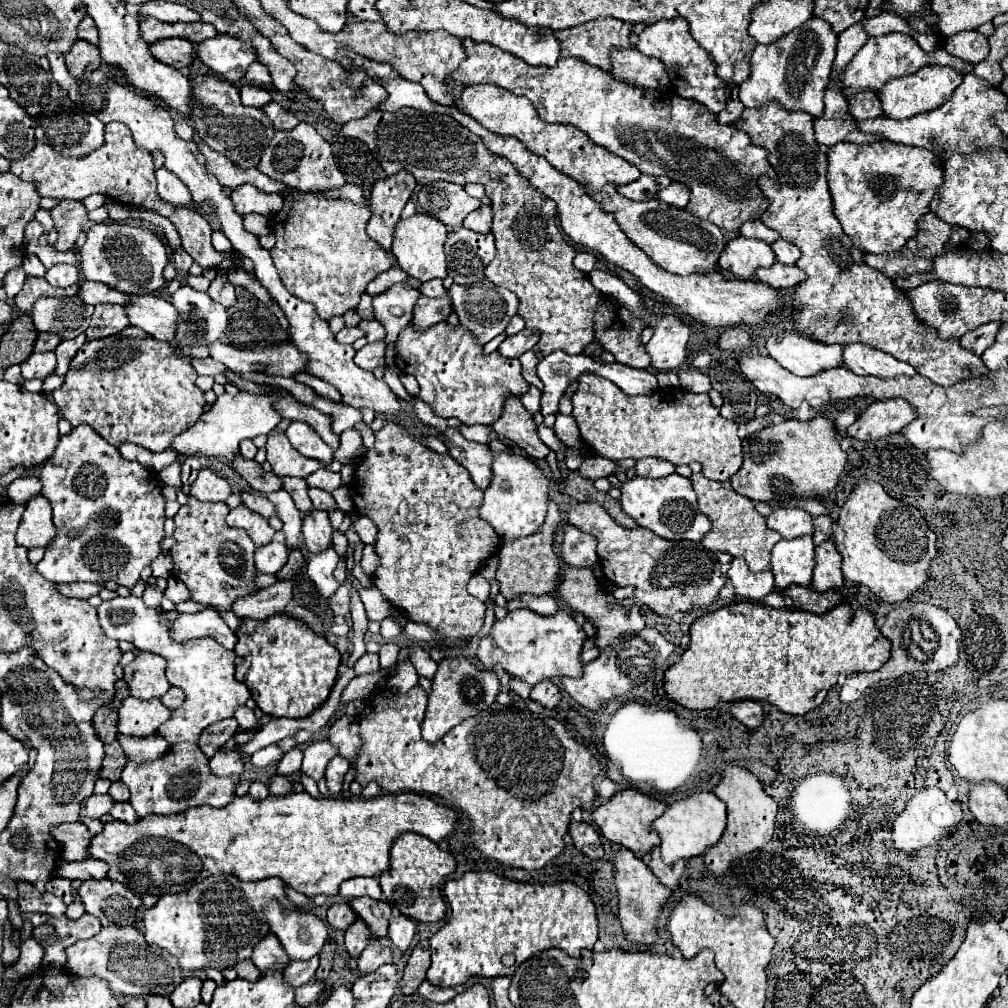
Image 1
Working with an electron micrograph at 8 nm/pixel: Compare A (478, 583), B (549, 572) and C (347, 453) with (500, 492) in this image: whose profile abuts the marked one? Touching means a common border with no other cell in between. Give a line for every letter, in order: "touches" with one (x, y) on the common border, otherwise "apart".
A: apart
B: touches (537, 529)
C: apart

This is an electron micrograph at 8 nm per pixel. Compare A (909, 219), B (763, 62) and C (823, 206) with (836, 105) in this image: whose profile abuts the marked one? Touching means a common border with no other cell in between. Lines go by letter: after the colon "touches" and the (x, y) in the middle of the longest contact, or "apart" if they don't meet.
A: touches (854, 143)
B: touches (823, 102)
C: touches (815, 137)

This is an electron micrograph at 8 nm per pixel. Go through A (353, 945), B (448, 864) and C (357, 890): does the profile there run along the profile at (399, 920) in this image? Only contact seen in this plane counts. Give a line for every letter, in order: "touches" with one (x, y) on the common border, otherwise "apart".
A: apart
B: touches (406, 916)
C: apart

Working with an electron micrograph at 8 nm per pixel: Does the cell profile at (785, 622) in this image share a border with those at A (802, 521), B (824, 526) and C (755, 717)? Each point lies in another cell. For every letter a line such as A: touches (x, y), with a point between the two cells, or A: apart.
A: apart
B: apart
C: touches (747, 699)

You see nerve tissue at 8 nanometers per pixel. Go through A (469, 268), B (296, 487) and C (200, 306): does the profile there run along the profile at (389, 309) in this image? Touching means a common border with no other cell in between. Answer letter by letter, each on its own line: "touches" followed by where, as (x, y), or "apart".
A: apart
B: apart
C: apart

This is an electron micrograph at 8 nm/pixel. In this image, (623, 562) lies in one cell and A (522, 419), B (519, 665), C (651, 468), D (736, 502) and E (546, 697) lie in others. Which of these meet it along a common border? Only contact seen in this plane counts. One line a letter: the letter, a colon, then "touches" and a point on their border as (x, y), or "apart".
A: apart
B: apart
C: apart
D: touches (707, 548)
E: apart

